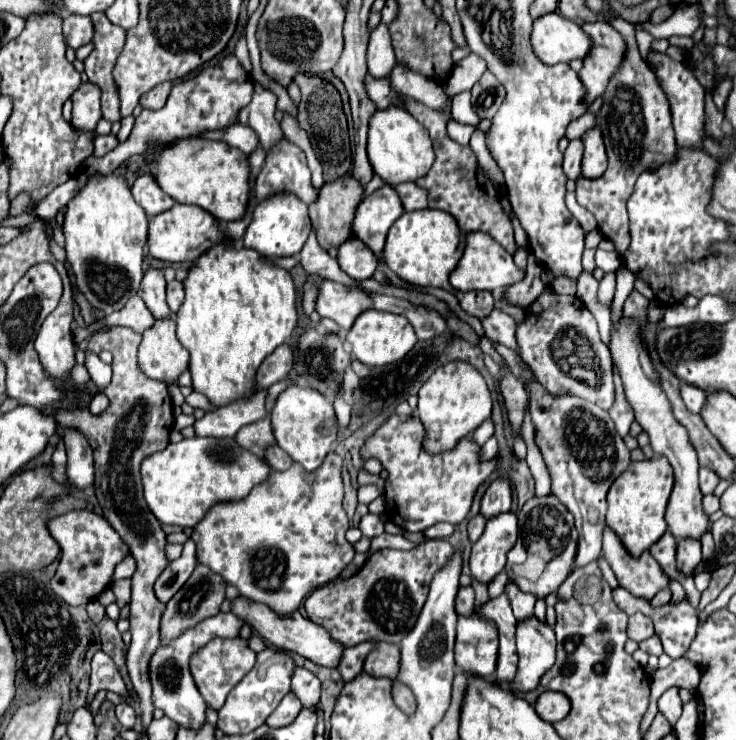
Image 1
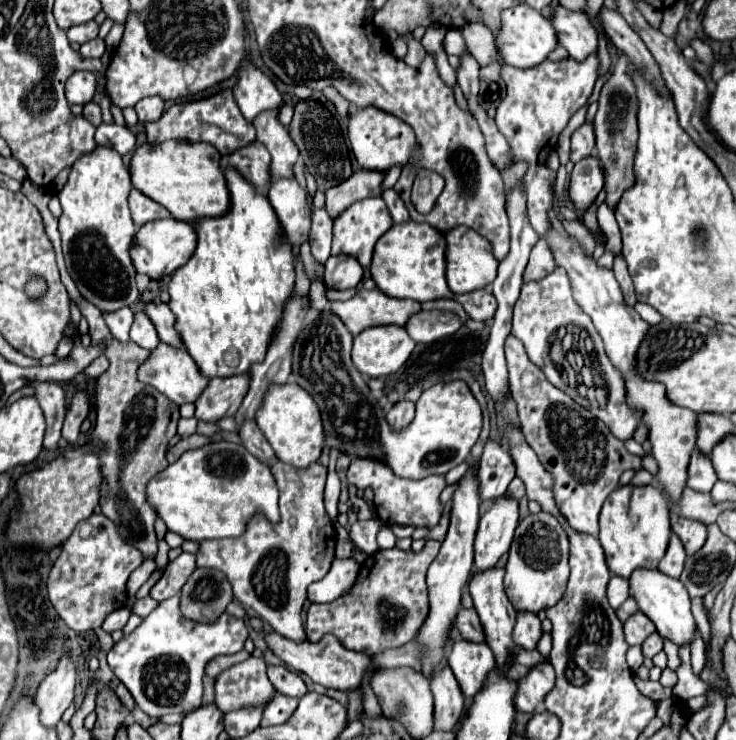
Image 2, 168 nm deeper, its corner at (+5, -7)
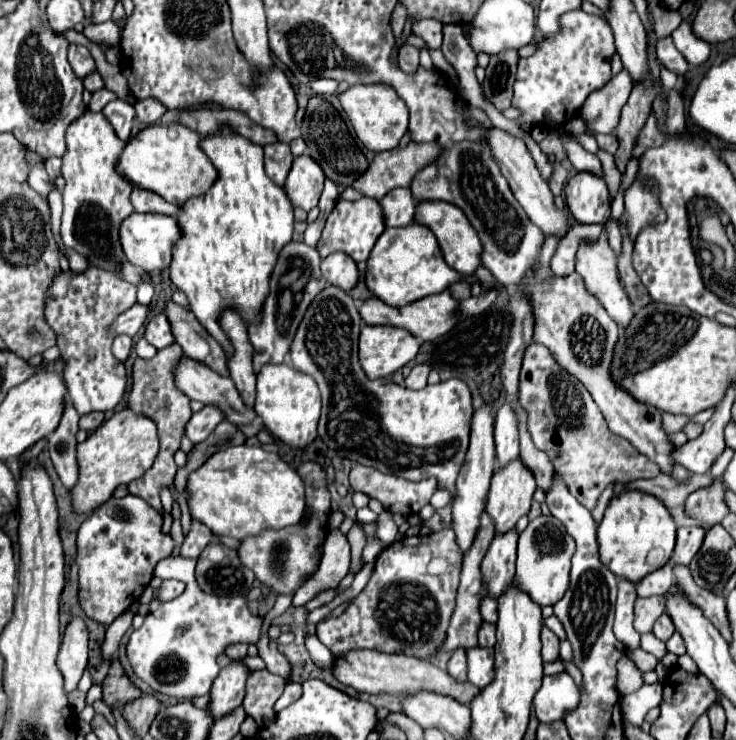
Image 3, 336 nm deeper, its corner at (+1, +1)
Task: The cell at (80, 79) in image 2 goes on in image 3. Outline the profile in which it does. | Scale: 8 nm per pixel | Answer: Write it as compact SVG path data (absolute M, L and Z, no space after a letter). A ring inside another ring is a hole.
M71 43L71 47L69 47L69 63L81 79L95 69L95 61L93 61L89 49L83 45L75 45L75 43Z

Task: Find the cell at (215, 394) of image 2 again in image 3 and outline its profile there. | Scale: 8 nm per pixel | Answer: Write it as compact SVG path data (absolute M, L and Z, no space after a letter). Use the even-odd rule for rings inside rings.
M207 405L203 407L199 413L193 413L191 415L191 421L187 423L185 427L185 437L197 445L197 443L203 443L211 433L213 429L223 421L223 413L213 407L213 405Z

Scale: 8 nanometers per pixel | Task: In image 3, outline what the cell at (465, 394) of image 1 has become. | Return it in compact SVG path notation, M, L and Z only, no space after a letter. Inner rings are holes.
M327 285L311 301L311 307L307 307L305 317L291 343L289 351L291 365L301 373L311 375L321 391L323 409L319 419L319 437L337 455L367 467L375 467L377 471L405 477L409 481L423 481L427 477L435 477L437 489L449 491L453 501L457 495L455 479L459 475L459 469L465 461L465 453L469 447L469 427L473 415L469 387L461 379L447 379L437 385L427 385L425 389L413 391L393 383L391 379L375 379L375 381L367 379L357 359L359 331L361 331L361 315L351 295L339 291L339 287Z

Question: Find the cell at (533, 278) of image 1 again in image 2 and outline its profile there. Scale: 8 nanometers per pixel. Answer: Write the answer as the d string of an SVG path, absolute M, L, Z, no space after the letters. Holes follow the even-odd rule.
M539 239L539 243L535 243L535 247L531 249L531 259L523 273L523 281L525 283L527 283L527 279L539 281L545 275L549 275L553 269L555 269L555 265L553 265L553 255L549 251L549 245L545 239Z

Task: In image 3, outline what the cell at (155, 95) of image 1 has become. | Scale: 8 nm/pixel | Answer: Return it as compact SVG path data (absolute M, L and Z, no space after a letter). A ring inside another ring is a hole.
M143 99L143 101L135 103L135 111L137 111L137 119L143 125L153 125L163 117L163 113L167 109L157 99Z

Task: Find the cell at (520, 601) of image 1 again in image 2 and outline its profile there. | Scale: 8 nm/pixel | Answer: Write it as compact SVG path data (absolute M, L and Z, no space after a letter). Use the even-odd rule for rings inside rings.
M519 611L513 641L525 649L535 649L539 637L541 637L541 621L537 619L537 615L529 611Z

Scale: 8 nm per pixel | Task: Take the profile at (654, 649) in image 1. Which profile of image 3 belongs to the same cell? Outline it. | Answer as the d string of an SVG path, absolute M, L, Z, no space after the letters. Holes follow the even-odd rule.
M663 613L653 625L653 633L661 641L667 641L673 635L673 631L675 631L675 625L671 623L671 617L667 617L667 613Z

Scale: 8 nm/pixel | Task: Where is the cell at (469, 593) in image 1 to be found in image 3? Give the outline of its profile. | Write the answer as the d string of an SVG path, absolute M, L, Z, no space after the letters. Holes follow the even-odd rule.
M483 623L479 631L479 647L493 647L495 645L495 625Z

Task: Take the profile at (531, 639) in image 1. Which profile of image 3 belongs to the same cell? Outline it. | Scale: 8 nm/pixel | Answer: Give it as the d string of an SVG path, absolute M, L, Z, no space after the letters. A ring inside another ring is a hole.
M569 673L551 677L545 675L541 689L533 699L533 705L541 723L563 721L563 715L567 711L575 711L575 705L579 705L579 687Z

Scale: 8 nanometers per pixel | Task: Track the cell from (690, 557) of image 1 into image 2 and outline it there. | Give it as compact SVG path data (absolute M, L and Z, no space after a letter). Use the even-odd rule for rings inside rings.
M679 517L677 521L673 521L671 527L677 533L677 537L681 539L687 555L695 555L695 551L699 551L699 547L703 547L703 543L707 539L707 527L699 521Z

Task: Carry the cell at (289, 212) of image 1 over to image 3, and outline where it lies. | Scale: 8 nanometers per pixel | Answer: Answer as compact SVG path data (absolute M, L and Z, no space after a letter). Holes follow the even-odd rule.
M299 155L293 161L289 171L285 191L295 207L303 207L305 211L317 207L319 195L323 191L325 175L323 169L309 155Z

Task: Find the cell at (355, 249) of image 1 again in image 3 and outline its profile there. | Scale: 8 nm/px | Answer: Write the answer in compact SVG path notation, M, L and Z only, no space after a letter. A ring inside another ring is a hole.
M335 253L331 257L325 257L321 261L321 273L327 279L327 283L341 287L345 291L353 289L359 279L359 271L357 271L355 261L347 259L347 255L343 255L343 253Z

